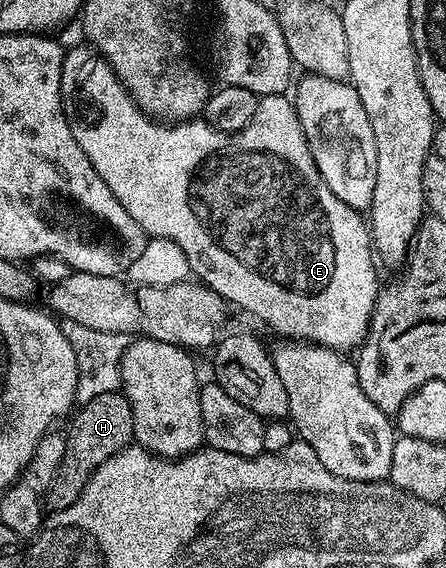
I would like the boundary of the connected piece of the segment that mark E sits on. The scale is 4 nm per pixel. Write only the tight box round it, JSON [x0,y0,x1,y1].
[61,47,379,350]

